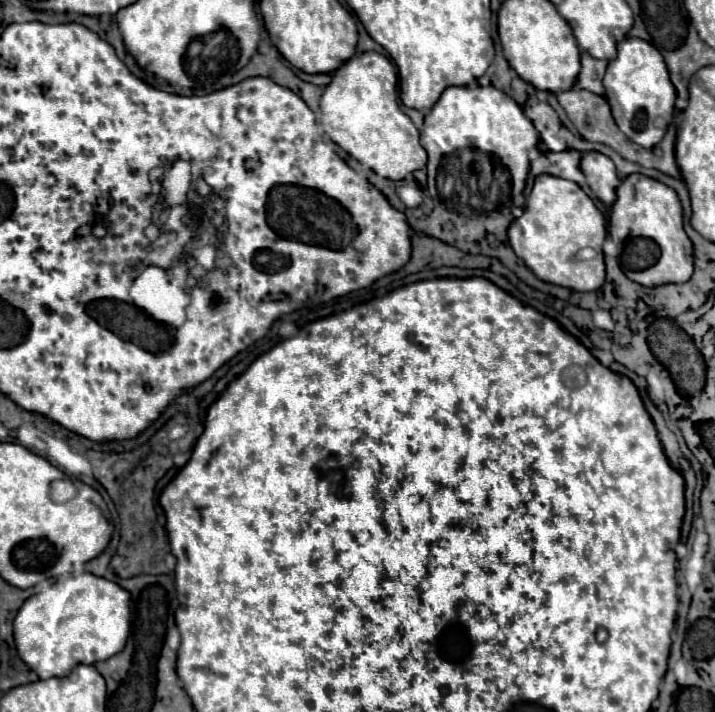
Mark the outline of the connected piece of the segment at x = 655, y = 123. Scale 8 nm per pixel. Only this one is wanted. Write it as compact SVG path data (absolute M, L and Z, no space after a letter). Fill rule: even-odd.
M627 37L625 41L619 43L617 57L609 61L603 85L617 127L631 141L643 145L645 149L657 145L663 139L673 119L673 101L675 101L675 87L671 85L663 55L647 41Z

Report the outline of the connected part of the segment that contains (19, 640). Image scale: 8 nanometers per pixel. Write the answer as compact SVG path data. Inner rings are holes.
M91 573L59 577L19 609L13 623L15 647L39 679L65 677L75 665L93 665L123 651L133 627L131 615L131 595L117 583Z

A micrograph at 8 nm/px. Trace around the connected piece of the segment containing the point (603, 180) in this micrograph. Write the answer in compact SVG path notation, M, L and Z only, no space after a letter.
M591 151L583 153L581 169L587 177L587 185L591 187L593 195L609 209L615 203L615 189L619 187L619 177L615 173L615 165L603 153Z

